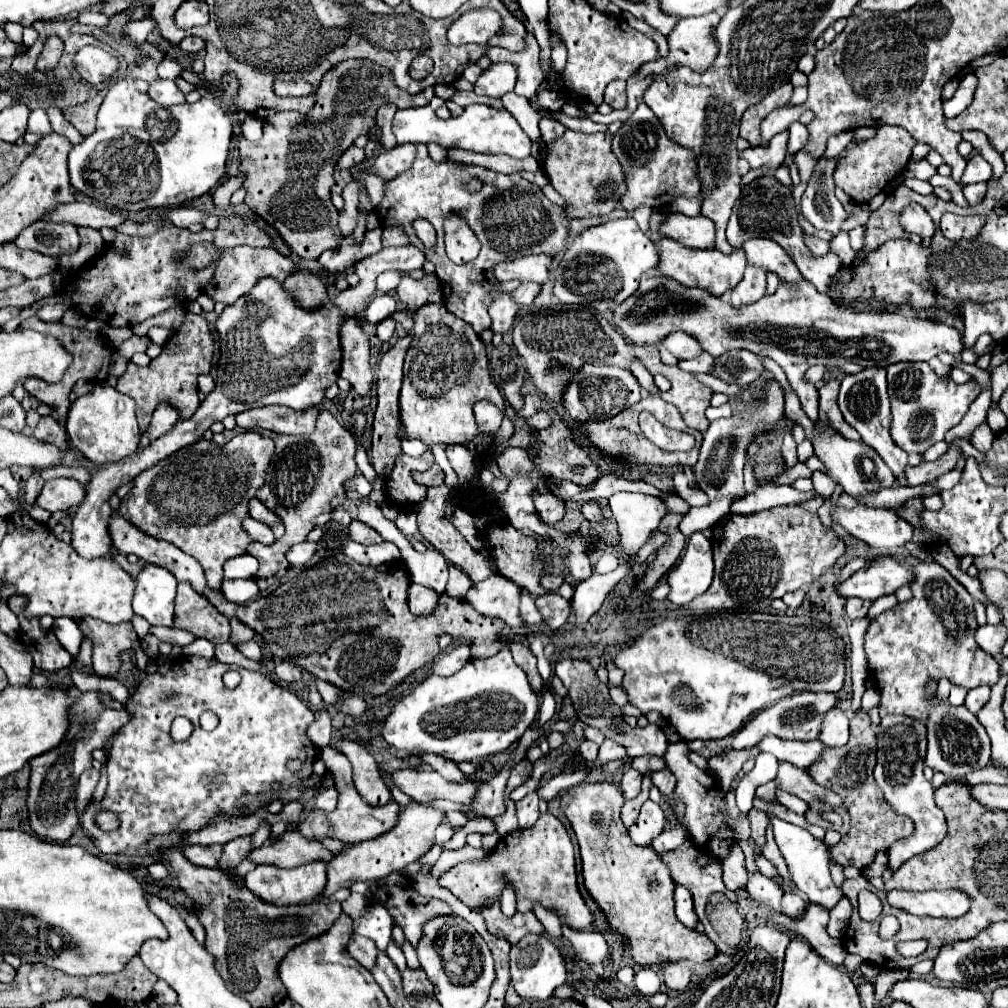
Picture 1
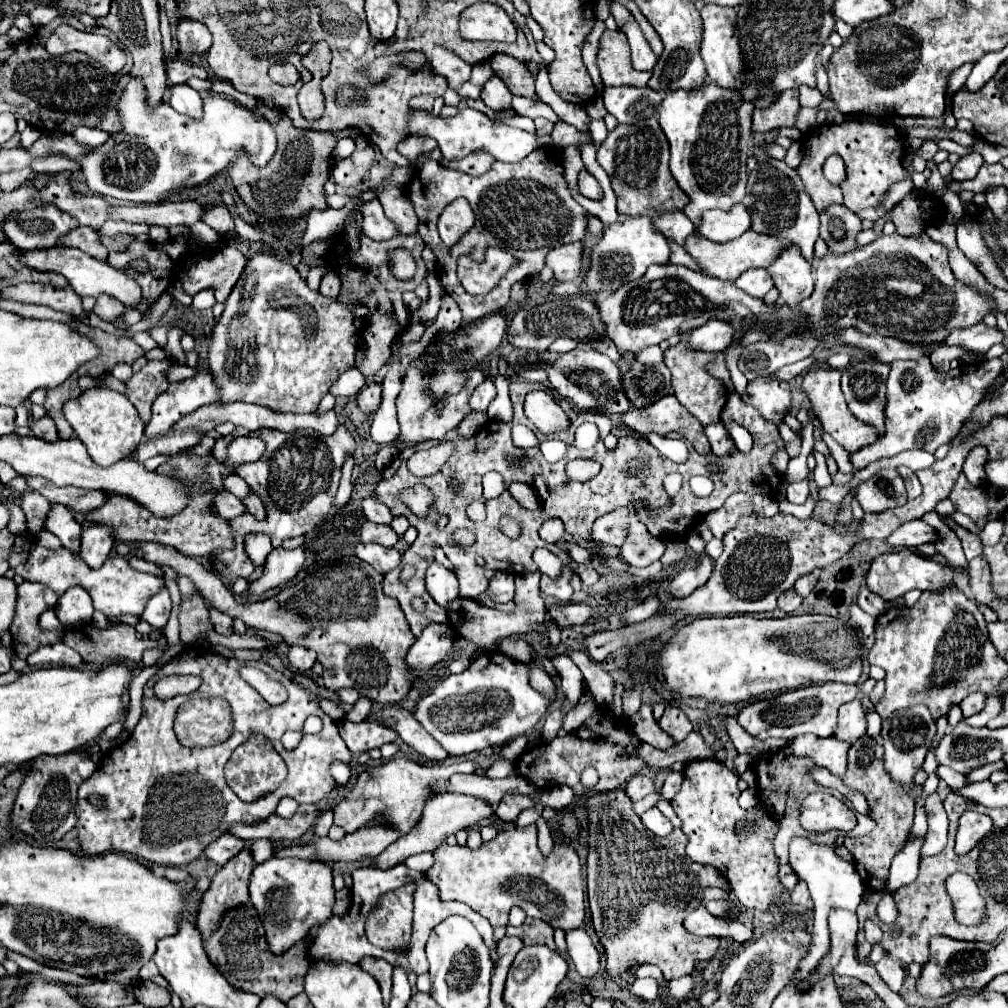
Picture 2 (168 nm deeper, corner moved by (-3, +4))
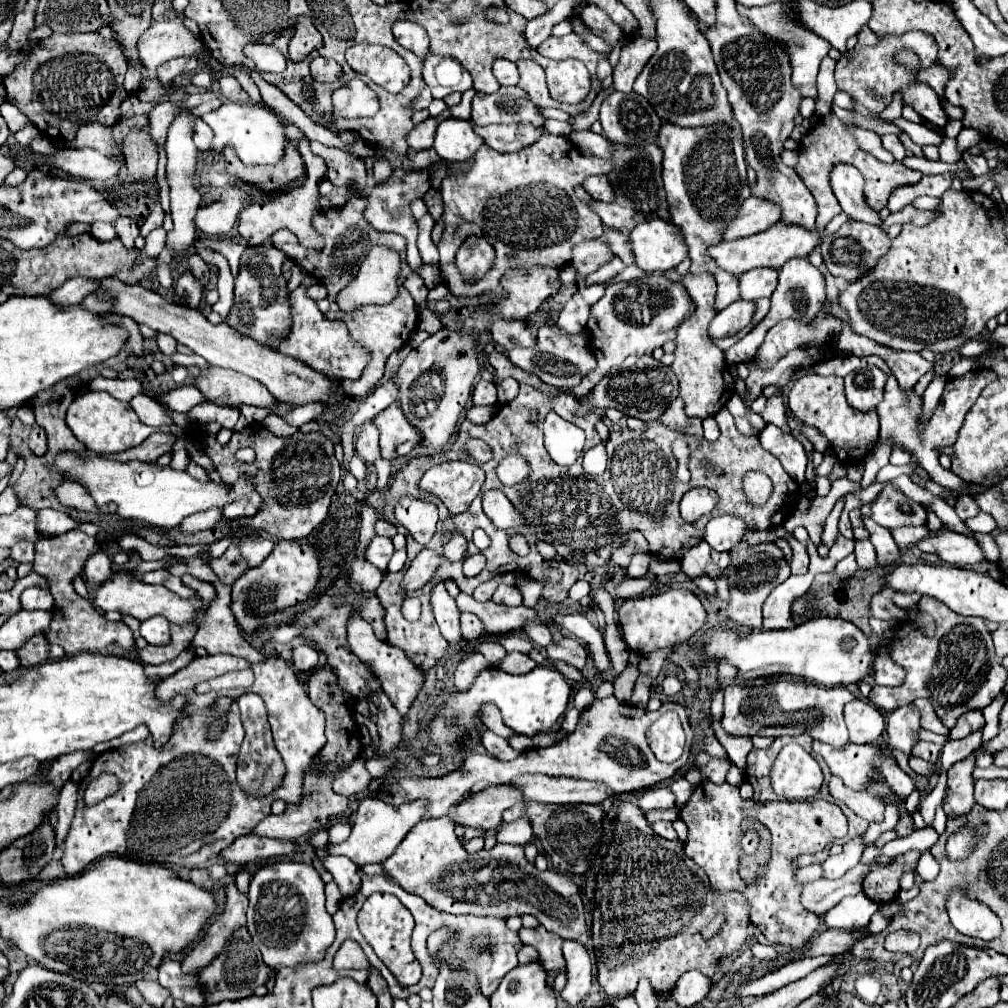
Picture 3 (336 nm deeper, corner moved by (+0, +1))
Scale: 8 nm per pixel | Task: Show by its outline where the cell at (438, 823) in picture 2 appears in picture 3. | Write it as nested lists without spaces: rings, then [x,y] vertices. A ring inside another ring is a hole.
[[[507,783],[487,787],[481,793],[467,795],[463,801],[451,807],[449,817],[455,825],[493,831],[501,823],[501,813],[519,803],[521,795]]]

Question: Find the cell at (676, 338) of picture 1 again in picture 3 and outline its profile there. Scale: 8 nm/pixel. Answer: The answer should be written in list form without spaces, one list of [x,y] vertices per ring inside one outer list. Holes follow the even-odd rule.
[[[735,301],[727,309],[719,311],[713,321],[709,323],[709,339],[723,339],[723,337],[733,337],[741,329],[745,329],[751,321],[751,315],[755,311],[753,301]]]

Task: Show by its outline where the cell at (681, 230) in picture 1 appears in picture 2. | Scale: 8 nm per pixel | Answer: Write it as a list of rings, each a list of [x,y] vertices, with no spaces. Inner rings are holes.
[[[744,204],[732,206],[730,212],[722,210],[708,210],[702,216],[702,224],[696,228],[696,234],[714,240],[714,242],[728,242],[750,230],[750,212]]]

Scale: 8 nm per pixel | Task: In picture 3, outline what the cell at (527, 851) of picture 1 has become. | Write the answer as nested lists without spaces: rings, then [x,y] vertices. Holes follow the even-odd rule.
[[[449,817],[419,821],[383,867],[407,893],[423,897],[439,911],[455,915],[491,915],[501,919],[529,913],[537,917],[547,931],[563,939],[577,939],[581,943],[589,939],[583,901],[571,875],[559,871],[539,873],[523,855],[521,845],[497,843],[491,851],[481,849],[475,855],[467,855],[453,833]]]

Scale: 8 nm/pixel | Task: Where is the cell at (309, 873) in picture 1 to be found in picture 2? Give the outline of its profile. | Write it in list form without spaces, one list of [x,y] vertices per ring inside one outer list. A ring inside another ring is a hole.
[[[268,858],[266,862],[254,866],[250,876],[250,902],[256,906],[260,920],[264,922],[268,948],[274,954],[284,954],[296,942],[308,938],[312,928],[322,926],[332,916],[334,906],[334,886],[332,870],[320,860],[300,860],[300,858]]]

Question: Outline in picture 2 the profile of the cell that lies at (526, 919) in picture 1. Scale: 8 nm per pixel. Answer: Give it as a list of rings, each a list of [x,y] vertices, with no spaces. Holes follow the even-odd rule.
[[[526,918],[526,922],[520,928],[508,928],[508,936],[520,938],[526,946],[544,944],[550,950],[556,950],[556,944],[554,944],[554,928],[548,926],[544,920]]]

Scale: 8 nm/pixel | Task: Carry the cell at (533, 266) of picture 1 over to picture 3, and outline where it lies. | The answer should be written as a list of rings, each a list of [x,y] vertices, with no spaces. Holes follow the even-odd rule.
[[[593,239],[573,247],[573,257],[569,265],[575,269],[579,277],[585,279],[593,271],[597,271],[603,263],[607,263],[611,257],[613,257],[613,251],[609,249],[609,245],[601,239]]]

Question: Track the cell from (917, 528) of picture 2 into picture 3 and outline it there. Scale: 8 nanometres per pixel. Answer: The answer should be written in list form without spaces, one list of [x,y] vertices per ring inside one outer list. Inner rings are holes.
[[[945,529],[929,533],[925,539],[917,543],[917,547],[919,551],[939,555],[945,563],[955,565],[955,567],[965,567],[965,565],[985,561],[983,551],[973,537],[959,535],[959,533],[945,531]]]

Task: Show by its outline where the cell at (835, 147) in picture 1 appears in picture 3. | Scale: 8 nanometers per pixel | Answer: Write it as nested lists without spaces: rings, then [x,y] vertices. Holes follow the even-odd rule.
[[[845,163],[833,165],[831,173],[831,189],[841,205],[841,209],[853,219],[853,221],[865,221],[873,225],[881,225],[881,219],[877,211],[869,209],[863,197],[863,177],[861,173]]]

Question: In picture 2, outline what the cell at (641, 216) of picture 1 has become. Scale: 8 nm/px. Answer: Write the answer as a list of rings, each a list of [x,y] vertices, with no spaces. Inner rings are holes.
[[[670,212],[668,216],[655,214],[652,220],[656,220],[656,228],[660,228],[660,232],[666,238],[672,238],[678,246],[684,246],[684,238],[694,232],[694,224],[684,216],[684,212]]]

